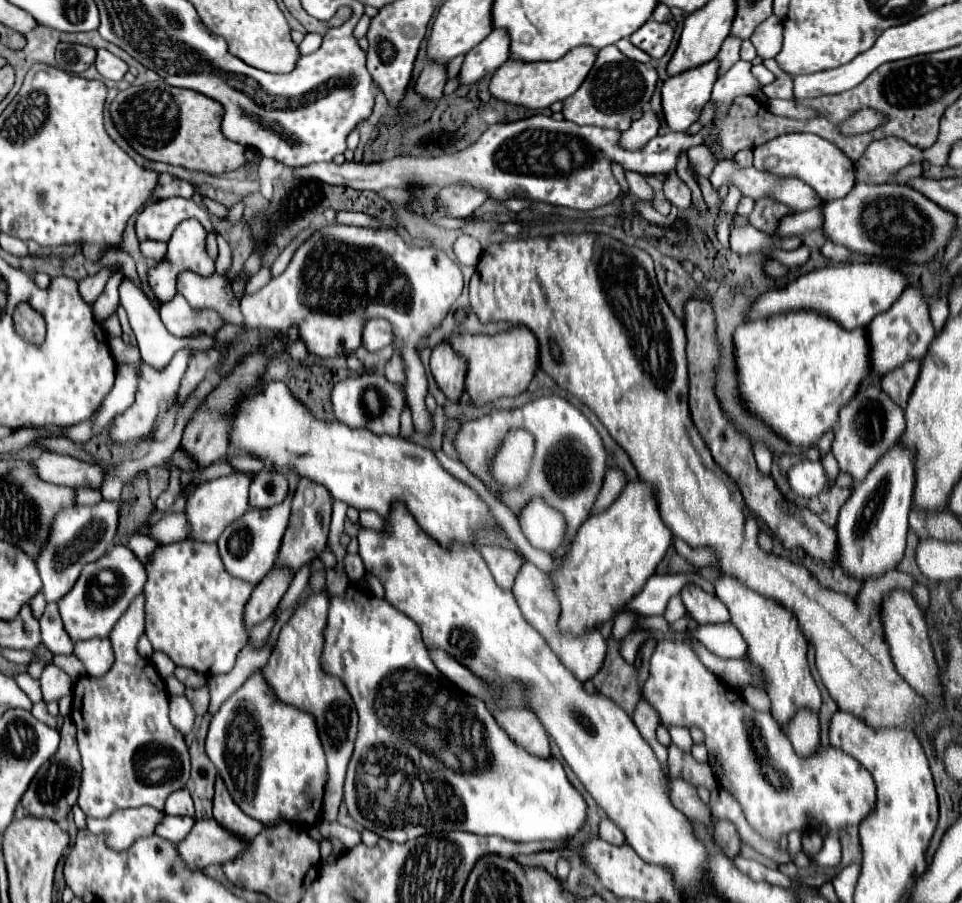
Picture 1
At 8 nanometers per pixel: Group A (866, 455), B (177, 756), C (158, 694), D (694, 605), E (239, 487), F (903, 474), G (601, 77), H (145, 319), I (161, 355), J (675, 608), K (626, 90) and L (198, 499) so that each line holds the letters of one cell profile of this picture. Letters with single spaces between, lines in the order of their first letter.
A
B C
D
E L
F
G K
H I
J

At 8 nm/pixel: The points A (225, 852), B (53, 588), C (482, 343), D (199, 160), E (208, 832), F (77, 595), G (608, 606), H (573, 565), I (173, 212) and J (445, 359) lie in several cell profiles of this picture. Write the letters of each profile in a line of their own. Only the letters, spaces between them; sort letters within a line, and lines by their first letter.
A E
B
C
D
F
G H
I
J

